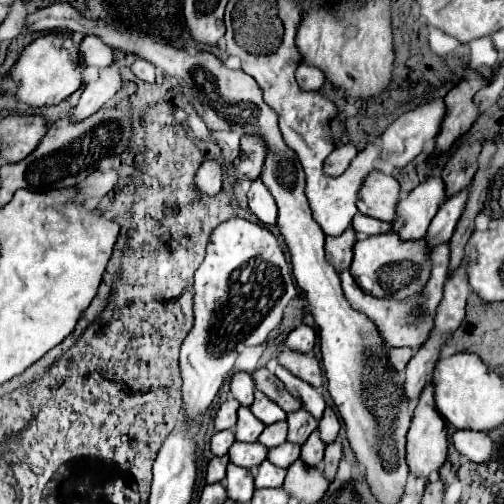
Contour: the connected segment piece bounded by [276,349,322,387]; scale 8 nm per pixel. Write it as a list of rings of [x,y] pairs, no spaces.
[[[284,349],[276,361],[288,369],[292,375],[300,377],[302,381],[310,383],[312,387],[320,387],[322,385],[322,369],[320,363],[314,357],[308,357],[304,353],[294,353],[290,349]]]

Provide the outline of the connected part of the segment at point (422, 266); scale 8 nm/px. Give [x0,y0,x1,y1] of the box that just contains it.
[350,215,430,301]

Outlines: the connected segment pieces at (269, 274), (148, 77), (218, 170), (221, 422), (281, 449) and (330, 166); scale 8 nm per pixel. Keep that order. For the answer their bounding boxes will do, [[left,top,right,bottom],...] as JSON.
[[180,217,296,427],[132,59,154,83],[196,159,222,195],[214,397,238,431],[266,441,300,469],[324,143,358,177]]

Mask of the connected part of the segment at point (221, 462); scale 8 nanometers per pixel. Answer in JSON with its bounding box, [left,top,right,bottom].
[206,455,230,483]

